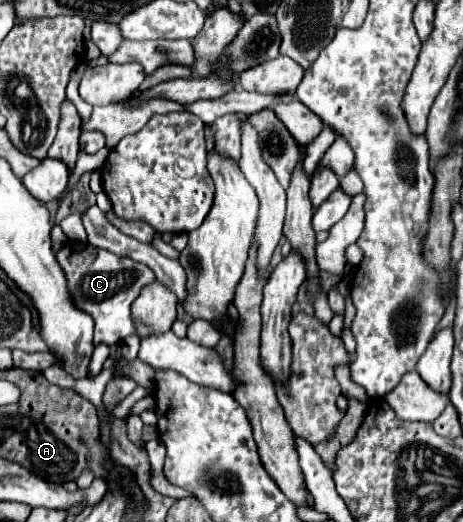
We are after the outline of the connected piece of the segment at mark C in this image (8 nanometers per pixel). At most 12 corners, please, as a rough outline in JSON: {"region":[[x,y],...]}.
{"region":[[81,242],[57,252],[95,344],[135,334],[147,264]]}

